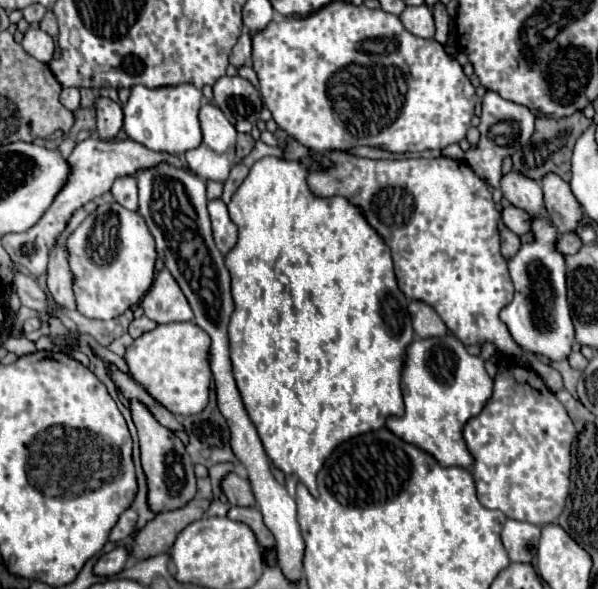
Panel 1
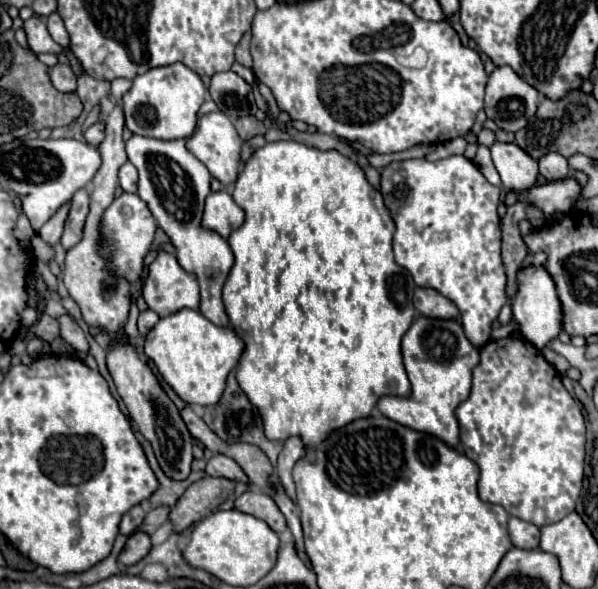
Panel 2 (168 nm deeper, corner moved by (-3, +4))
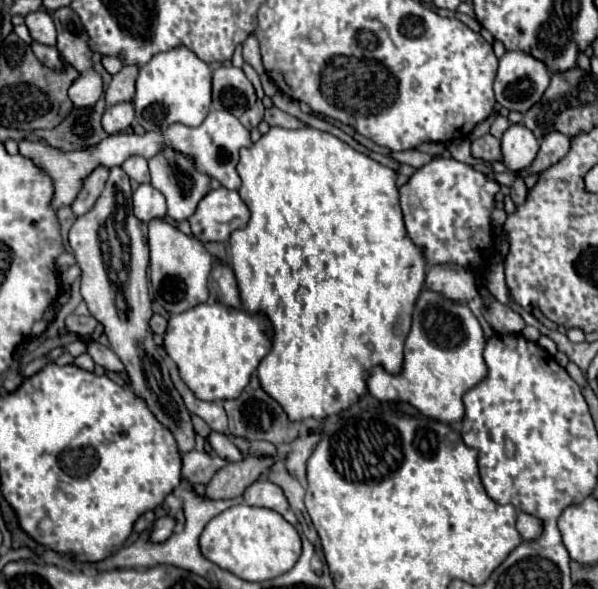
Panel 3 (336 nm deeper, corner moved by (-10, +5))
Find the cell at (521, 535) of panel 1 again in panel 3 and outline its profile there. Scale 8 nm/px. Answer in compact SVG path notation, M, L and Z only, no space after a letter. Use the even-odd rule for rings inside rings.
M519 513L517 515L517 531L525 541L537 539L543 533L543 521L529 515L529 513Z

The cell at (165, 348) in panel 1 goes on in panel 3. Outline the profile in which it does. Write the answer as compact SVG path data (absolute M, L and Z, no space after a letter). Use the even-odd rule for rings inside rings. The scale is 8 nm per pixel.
M201 303L193 309L187 309L179 315L173 315L165 333L165 351L177 363L181 379L189 385L189 389L203 401L225 401L235 399L247 387L253 371L259 361L271 351L273 327L265 313L247 313L243 309L225 307L223 303Z

